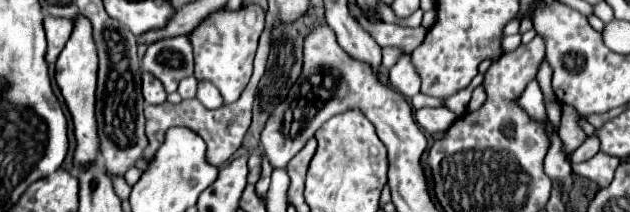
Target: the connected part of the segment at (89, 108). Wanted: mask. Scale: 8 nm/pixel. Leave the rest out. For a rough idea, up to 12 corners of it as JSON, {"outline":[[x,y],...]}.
{"outline":[[79,16],[55,70],[73,116],[73,162],[99,154],[97,50]]}

